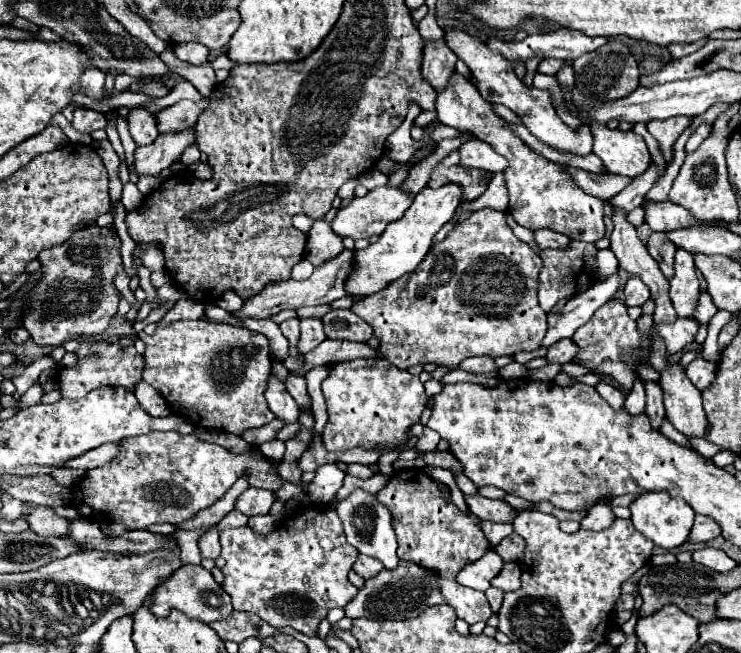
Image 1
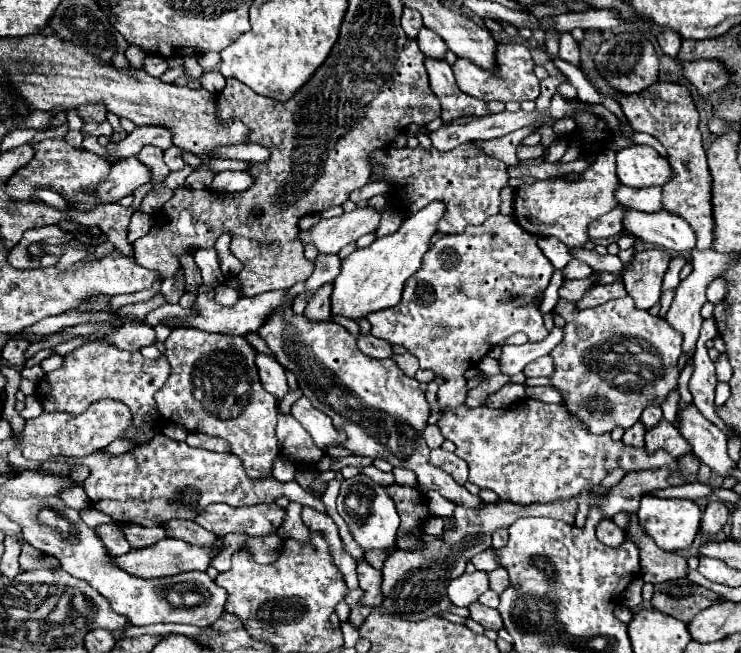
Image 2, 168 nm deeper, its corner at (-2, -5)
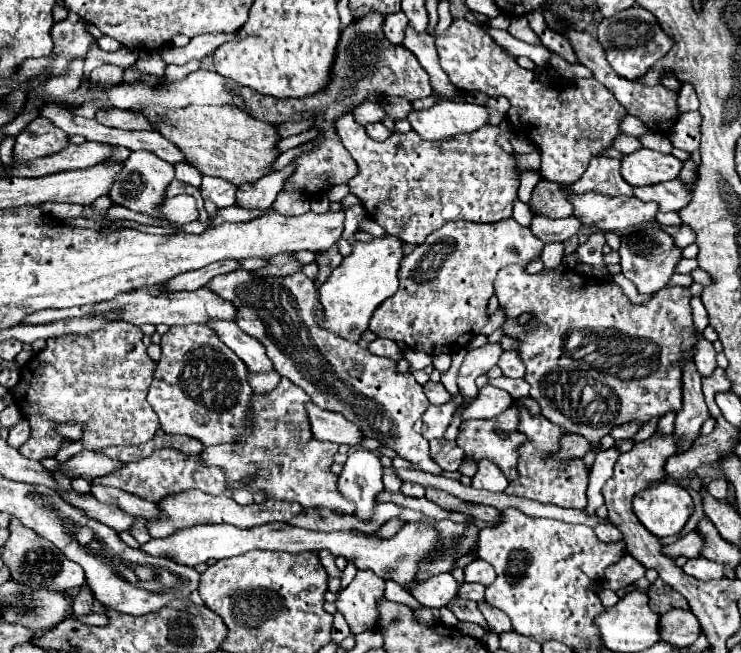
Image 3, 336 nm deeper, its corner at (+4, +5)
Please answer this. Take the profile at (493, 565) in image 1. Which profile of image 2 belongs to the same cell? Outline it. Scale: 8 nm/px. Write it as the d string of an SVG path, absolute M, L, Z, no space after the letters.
M477 570L473 574L463 574L451 580L451 584L447 586L447 596L455 606L469 606L487 590L489 590L489 574Z

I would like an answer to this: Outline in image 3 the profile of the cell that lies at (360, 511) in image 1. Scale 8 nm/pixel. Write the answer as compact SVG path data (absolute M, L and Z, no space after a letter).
M353 450L345 462L339 488L345 498L355 502L357 516L361 518L369 518L377 506L377 494L383 490L381 472L383 466L379 458L369 450Z

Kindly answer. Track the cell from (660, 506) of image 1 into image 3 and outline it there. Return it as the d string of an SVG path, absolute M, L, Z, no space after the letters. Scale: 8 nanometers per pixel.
M661 482L633 498L633 512L653 536L663 538L683 530L693 514L693 500L679 484Z

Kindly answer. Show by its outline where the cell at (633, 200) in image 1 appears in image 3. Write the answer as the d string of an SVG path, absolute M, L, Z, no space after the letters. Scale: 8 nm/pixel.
M533 216L531 226L529 226L533 236L543 242L565 242L567 238L577 234L579 228L581 228L581 222L577 222L577 218L573 218L573 216L563 218L563 220Z

